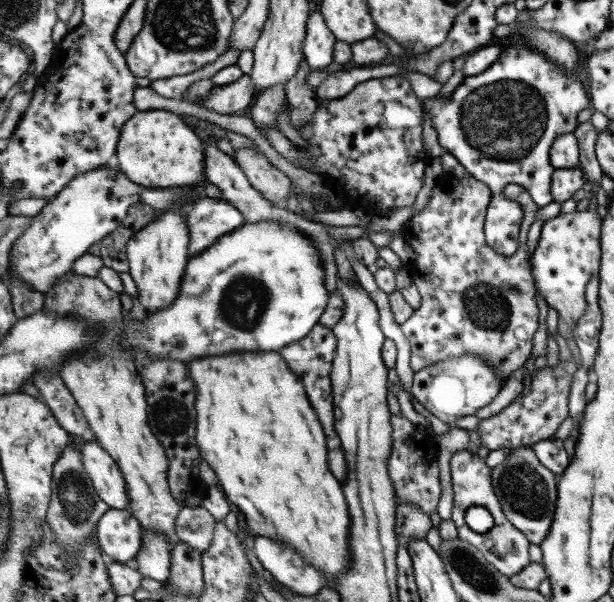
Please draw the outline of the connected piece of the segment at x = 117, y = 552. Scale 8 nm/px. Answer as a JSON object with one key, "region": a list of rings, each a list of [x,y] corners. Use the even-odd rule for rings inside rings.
{"region":[[[110,508],[94,531],[94,539],[109,561],[133,564],[144,542],[144,529],[133,511]]]}

